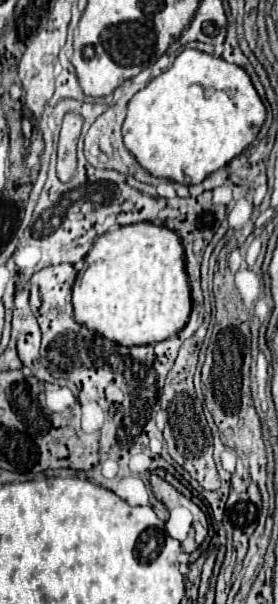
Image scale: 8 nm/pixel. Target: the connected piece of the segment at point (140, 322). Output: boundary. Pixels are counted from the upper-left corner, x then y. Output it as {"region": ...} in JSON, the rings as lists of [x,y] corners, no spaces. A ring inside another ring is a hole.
{"region":[[[152,222],[120,226],[114,232],[98,236],[92,250],[84,258],[84,268],[78,272],[72,288],[72,304],[76,322],[122,346],[156,344],[180,332],[186,326],[192,310],[190,282],[184,268],[184,248],[180,236]]]}

